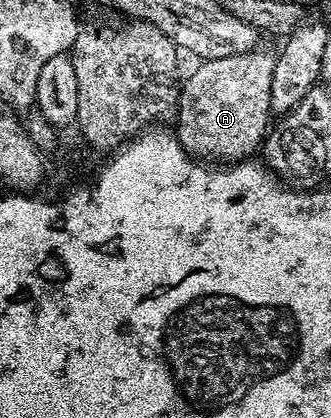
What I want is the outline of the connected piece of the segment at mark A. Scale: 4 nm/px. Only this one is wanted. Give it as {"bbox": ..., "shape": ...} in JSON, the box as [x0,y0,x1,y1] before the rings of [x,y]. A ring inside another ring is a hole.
{"bbox":[174,51,276,162],"shape":[[[260,51],[200,60],[189,76],[187,73],[174,113],[174,135],[189,156],[201,162],[239,162],[257,155],[274,116],[270,106],[270,82],[276,65],[273,53]]]}

